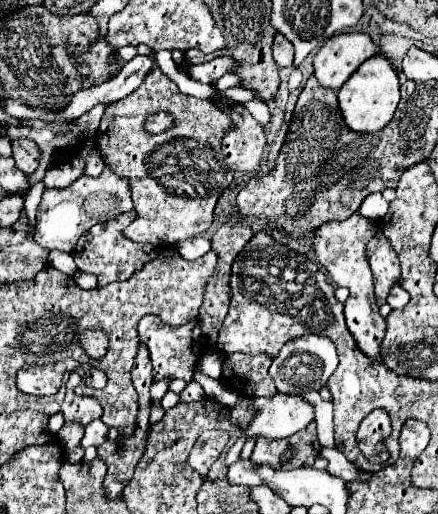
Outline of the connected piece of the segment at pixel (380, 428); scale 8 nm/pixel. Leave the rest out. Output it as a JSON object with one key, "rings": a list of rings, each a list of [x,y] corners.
{"rings":[[[374,409],[374,413],[368,413],[362,419],[362,425],[358,427],[356,439],[360,453],[370,461],[376,463],[376,443],[384,441],[390,435],[390,417],[384,413],[384,409]]]}

